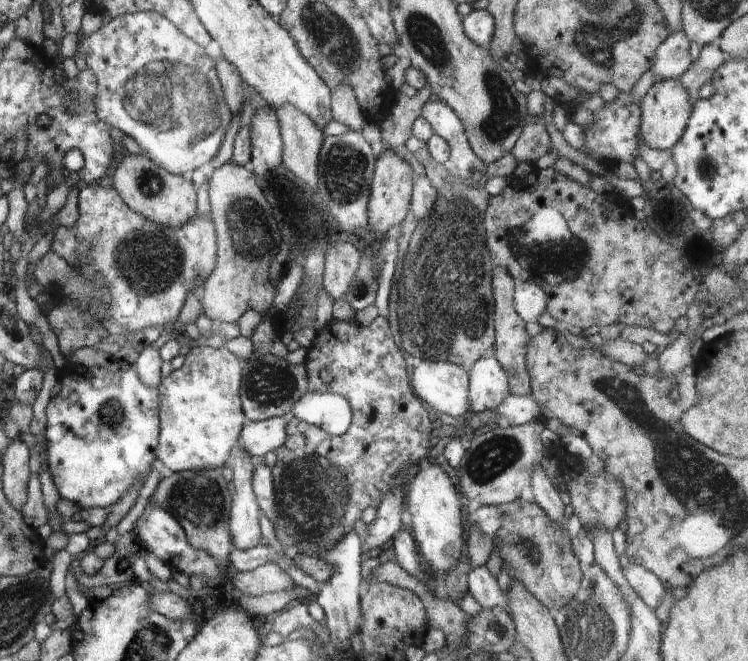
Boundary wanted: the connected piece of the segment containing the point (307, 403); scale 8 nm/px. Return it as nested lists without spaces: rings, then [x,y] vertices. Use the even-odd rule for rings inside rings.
[[[308,390],[293,407],[291,415],[329,436],[342,436],[350,428],[349,402],[334,392]]]

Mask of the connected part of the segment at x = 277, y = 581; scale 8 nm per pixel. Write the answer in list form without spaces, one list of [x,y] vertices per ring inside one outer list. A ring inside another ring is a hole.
[[[264,562],[252,571],[237,573],[234,576],[233,585],[240,593],[251,596],[288,591],[297,586],[288,574],[272,562]]]

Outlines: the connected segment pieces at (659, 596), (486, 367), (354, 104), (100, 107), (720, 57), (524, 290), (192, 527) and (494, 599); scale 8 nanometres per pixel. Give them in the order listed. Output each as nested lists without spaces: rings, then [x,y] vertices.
[[[630,562],[626,568],[623,569],[624,578],[628,580],[630,588],[636,592],[637,596],[652,609],[658,608],[664,600],[665,590],[660,583],[660,580],[642,566]]]
[[[492,353],[475,363],[469,377],[469,409],[475,413],[496,410],[510,395],[506,374]]]
[[[340,84],[331,91],[331,112],[333,120],[352,131],[361,132],[365,119],[352,86]]]
[[[153,11],[111,18],[96,32],[80,39],[76,56],[84,59],[97,80],[97,117],[130,136],[152,162],[172,174],[189,176],[216,156],[233,116],[224,99],[215,62],[205,54],[204,47],[178,32],[170,20]]]
[[[717,43],[703,46],[696,60],[692,60],[691,66],[678,80],[682,88],[688,92],[690,101],[694,104],[698,99],[700,88],[710,81],[714,72],[731,57],[725,54]]]
[[[516,282],[513,300],[516,313],[525,324],[538,322],[538,318],[546,312],[547,298],[532,282]]]
[[[222,468],[166,473],[156,490],[154,490],[152,498],[149,498],[149,500],[151,503],[163,508],[164,511],[169,512],[178,524],[180,524],[180,527],[186,534],[188,543],[194,549],[203,549],[211,558],[214,558],[219,568],[224,568],[230,563],[230,554],[232,554],[232,550],[235,548],[229,526],[233,498],[230,496],[228,484],[223,478]]]
[[[484,566],[473,568],[468,573],[468,593],[484,608],[506,607],[506,595],[498,586],[497,578],[490,574],[490,570]]]

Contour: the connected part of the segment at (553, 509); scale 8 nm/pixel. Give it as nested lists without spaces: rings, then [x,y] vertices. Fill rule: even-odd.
[[[540,464],[532,472],[530,486],[534,499],[536,499],[535,503],[544,510],[544,513],[548,514],[552,520],[556,520],[558,524],[567,527],[569,519],[564,516],[565,505],[560,499],[558,490],[553,486],[553,482],[548,478],[544,470],[542,470]]]

